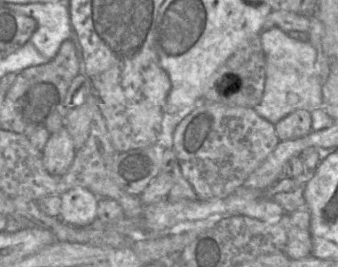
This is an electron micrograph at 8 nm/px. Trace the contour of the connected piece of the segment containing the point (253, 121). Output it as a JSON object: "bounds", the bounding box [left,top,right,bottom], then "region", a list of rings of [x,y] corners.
{"bounds":[167,101,281,202],"region":[[[200,101],[196,109],[176,127],[173,142],[173,151],[178,159],[178,165],[171,173],[174,185],[167,199],[177,202],[205,201],[229,196],[242,186],[281,141],[275,125],[261,117],[254,108]]]}

